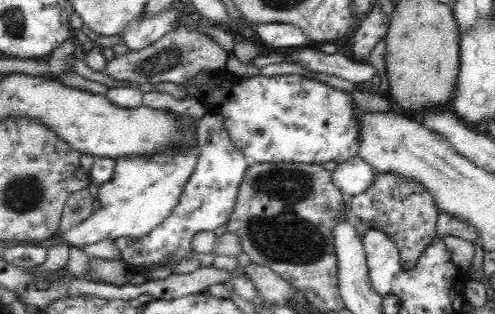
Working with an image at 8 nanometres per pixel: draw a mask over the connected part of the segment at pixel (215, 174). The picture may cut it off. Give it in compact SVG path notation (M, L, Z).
M208 110L197 123L197 141L200 153L198 163L172 213L149 231L148 236L141 242L130 238L119 238L115 241L121 253L120 259L126 264L130 276L141 272L144 267L150 267L152 263L161 263L164 267L163 274L168 273L173 266L168 263L170 255L181 260L188 253L192 253L192 237L200 231L212 231L224 225L228 221L228 215L232 213L240 181L250 162L232 144L224 120L215 111Z

